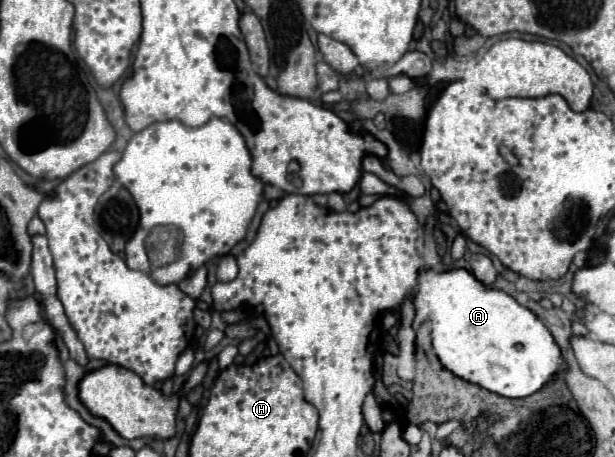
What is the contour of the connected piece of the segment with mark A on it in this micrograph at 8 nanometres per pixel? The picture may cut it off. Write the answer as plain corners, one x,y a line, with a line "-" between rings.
452,268
432,276
422,276
418,280
418,290
414,294
416,310
426,310
428,320
432,322
432,346
440,358
440,362
454,372
458,378
472,382
488,392
496,392
506,398
526,398
538,392
544,384
554,380
554,376
562,370
566,372
566,360
558,344
554,342
550,330
544,322
534,316
528,308
520,306
512,296
502,290
488,288
478,282
468,270

